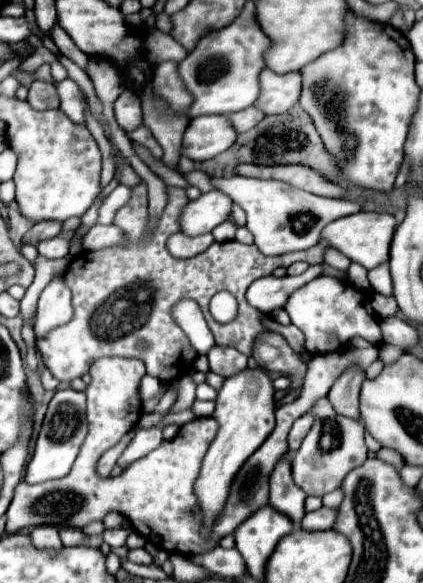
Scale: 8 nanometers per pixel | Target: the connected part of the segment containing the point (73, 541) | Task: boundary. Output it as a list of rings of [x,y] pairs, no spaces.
[[[60,527],[60,539],[64,545],[72,547],[72,545],[88,545],[88,547],[100,547],[102,543],[102,535],[86,535],[82,529],[76,527]]]

